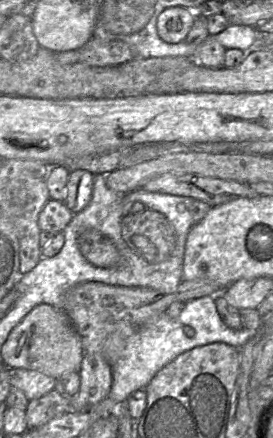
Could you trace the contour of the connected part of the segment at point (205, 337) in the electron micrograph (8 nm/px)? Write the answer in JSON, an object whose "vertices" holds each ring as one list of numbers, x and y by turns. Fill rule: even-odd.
{"vertices":[[204,296,185,303,177,318,170,318,162,313,156,321,145,325,130,338,123,356,111,366,112,386,108,396,86,410,89,413,113,413,128,396,136,390,145,389,153,377,180,354,195,347,225,343,241,348,256,332,246,328,231,329,220,318,214,296]]}

